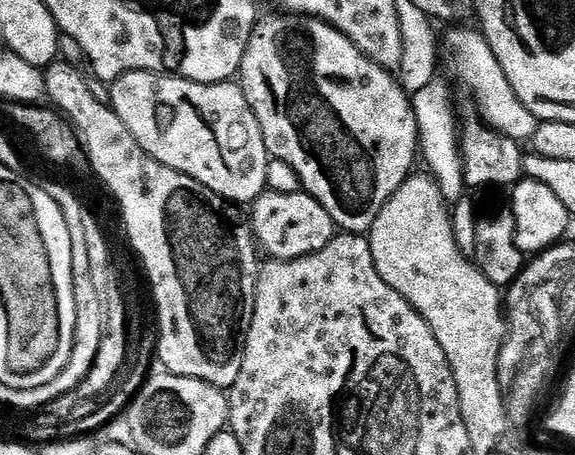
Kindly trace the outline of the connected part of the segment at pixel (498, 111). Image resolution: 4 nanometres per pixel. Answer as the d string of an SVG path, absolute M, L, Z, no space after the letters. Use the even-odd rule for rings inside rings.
M450 30L446 36L446 44L454 55L454 68L458 76L470 87L478 108L482 111L481 119L489 127L493 128L499 136L515 142L533 141L534 132L537 130L539 120L528 110L528 106L521 104L508 86L508 78L504 78L504 70L500 70L500 62L496 62L496 54L488 46L486 37L474 32L462 32L466 30Z

